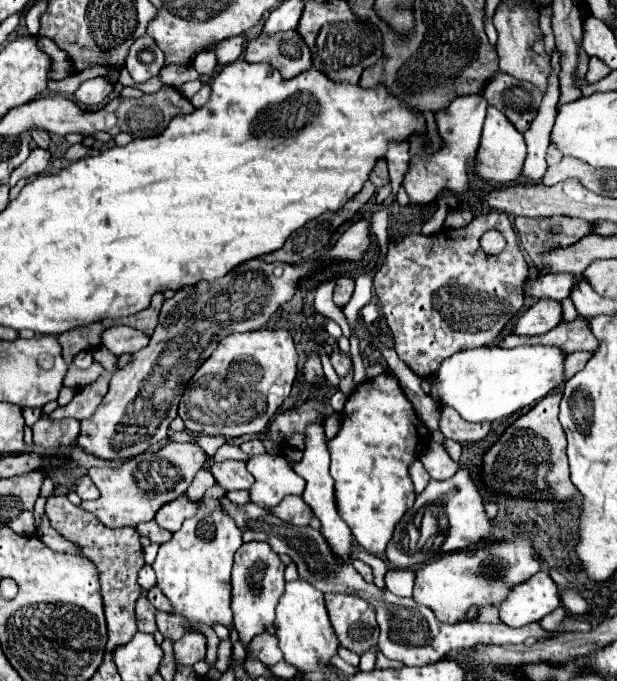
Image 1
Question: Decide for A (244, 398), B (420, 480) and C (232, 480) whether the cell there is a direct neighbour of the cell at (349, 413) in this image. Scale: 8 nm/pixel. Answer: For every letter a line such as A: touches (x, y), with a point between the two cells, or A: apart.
A: apart
B: touches (411, 479)
C: apart

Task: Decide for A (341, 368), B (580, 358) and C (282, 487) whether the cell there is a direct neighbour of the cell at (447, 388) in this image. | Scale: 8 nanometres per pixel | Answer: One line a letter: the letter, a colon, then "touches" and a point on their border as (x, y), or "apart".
A: apart
B: touches (564, 366)
C: apart

